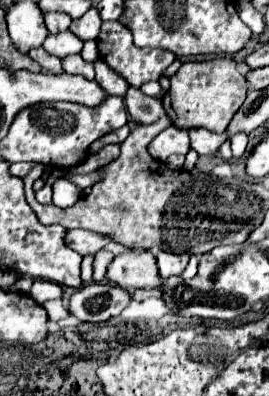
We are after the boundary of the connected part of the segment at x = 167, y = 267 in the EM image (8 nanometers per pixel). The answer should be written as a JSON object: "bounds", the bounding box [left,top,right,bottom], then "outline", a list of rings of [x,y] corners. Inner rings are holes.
{"bounds":[157,252,189,278],"outline":[[[159,252],[157,256],[157,268],[161,278],[169,278],[175,274],[181,274],[189,262],[189,254],[169,254],[169,252]]]}

